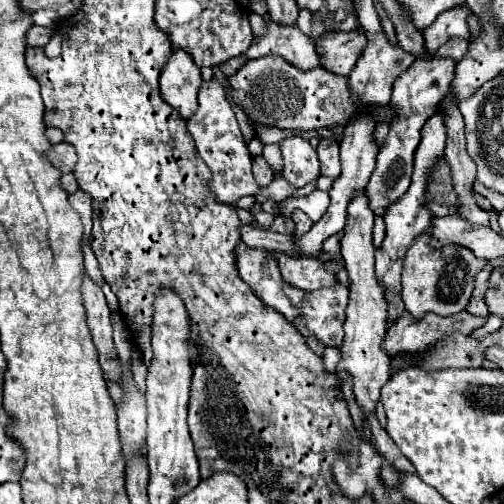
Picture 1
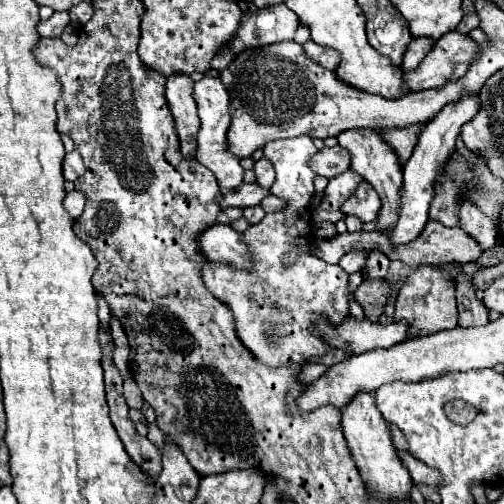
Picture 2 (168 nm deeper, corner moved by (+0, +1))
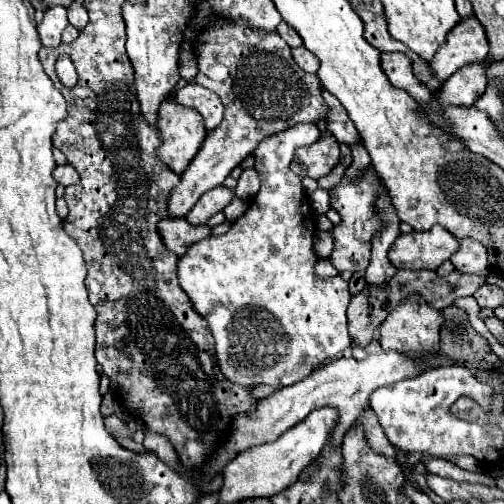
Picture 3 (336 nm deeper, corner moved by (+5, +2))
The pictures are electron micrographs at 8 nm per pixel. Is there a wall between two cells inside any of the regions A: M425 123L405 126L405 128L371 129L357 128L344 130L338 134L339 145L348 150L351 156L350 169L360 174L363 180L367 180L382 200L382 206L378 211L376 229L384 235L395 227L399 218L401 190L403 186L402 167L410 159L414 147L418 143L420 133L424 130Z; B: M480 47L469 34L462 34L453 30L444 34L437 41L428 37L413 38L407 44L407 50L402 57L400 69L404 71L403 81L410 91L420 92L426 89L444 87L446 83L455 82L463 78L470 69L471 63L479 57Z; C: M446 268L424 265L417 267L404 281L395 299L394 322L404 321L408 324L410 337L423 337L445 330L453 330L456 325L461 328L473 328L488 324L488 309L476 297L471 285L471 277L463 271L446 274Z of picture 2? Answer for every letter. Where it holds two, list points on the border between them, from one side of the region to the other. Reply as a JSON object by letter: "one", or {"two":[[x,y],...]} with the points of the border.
{"A":{"two":[[376,129],[375,131],[391,147],[401,167]]},"B":{"two":[[435,41],[434,45],[417,66],[404,72]]},"C":{"two":[[454,274],[454,295],[458,315],[457,324]]}}

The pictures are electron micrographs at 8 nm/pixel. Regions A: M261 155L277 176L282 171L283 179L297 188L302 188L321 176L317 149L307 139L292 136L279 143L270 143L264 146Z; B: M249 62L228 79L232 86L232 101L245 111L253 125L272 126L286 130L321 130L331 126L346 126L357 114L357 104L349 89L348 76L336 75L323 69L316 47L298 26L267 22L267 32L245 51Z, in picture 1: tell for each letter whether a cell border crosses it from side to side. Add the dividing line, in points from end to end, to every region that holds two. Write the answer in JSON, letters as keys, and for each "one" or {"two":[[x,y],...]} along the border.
{"A":{"two":[[280,142],[281,156],[282,170]]},"B":{"two":[[249,60],[260,56],[278,55],[300,70],[312,70],[317,66],[320,67]]}}

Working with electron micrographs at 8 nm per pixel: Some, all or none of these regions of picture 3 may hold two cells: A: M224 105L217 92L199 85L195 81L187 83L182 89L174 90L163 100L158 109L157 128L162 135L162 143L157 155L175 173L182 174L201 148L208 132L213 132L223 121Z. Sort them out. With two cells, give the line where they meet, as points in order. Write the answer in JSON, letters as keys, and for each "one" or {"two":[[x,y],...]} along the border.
{"A":{"two":[[173,93],[175,99],[192,108],[200,116],[207,132]]}}

